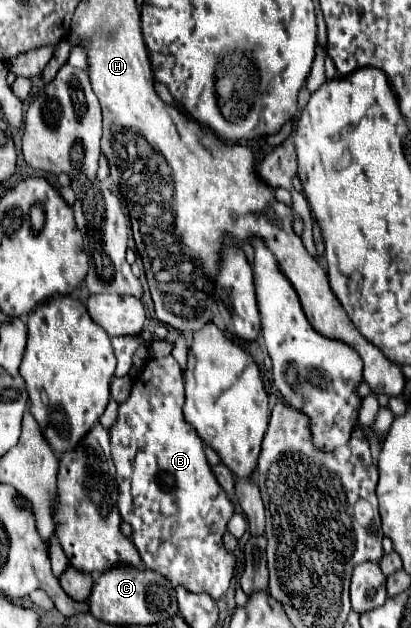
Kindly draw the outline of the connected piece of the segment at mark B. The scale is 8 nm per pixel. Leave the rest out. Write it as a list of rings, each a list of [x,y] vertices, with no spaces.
[[[167,355],[147,361],[131,389],[131,395],[119,405],[117,421],[109,427],[111,459],[117,467],[119,511],[123,521],[133,527],[131,539],[147,569],[161,573],[173,581],[175,587],[185,585],[193,593],[207,593],[217,601],[227,593],[235,569],[235,557],[227,553],[223,545],[225,527],[233,517],[233,503],[207,463],[203,439],[183,419],[183,397],[183,371],[177,361]]]

